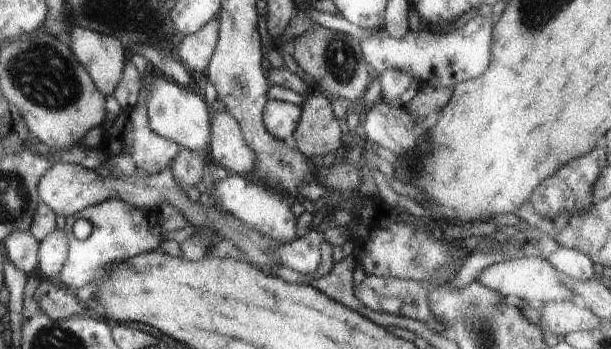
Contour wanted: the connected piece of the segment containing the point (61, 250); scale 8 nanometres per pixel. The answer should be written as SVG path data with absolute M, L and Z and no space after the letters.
M62 230L51 231L39 241L36 254L37 271L46 278L53 278L61 270L67 256L67 237Z

